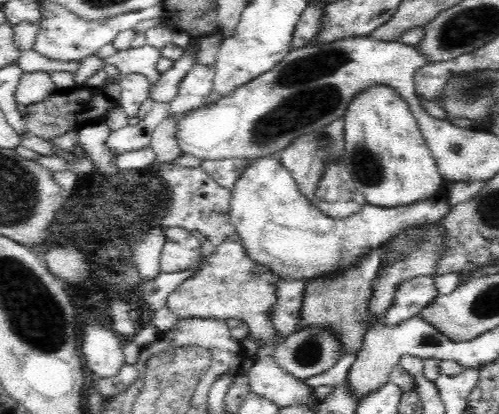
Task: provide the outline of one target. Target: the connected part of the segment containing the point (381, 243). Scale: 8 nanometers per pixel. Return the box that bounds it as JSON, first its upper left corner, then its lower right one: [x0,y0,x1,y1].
[230,159,450,283]

